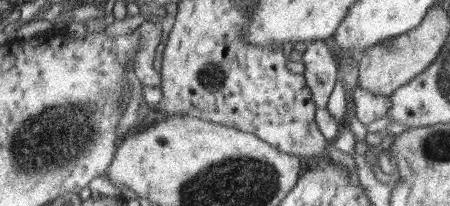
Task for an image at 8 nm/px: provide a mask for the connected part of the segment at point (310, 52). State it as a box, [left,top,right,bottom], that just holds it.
[302,41,340,108]

